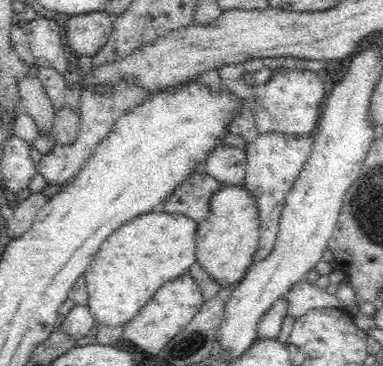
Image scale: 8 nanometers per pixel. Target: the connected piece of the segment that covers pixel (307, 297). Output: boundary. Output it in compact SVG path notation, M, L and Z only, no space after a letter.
M305 278L293 283L285 296L288 299L288 313L294 319L315 308L341 308L334 295L327 294L315 282Z

